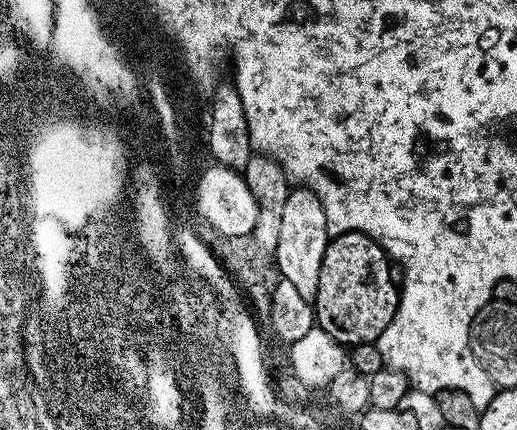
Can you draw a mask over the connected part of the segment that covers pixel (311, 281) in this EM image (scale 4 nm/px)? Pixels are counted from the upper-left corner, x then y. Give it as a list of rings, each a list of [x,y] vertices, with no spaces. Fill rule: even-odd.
[[[300,185],[289,190],[286,209],[282,209],[282,226],[274,252],[274,267],[280,279],[290,281],[290,285],[295,285],[298,293],[302,293],[302,297],[309,301],[315,300],[318,293],[318,273],[322,273],[322,257],[328,248],[329,238],[322,201],[318,201],[316,194],[309,191],[307,186]]]

